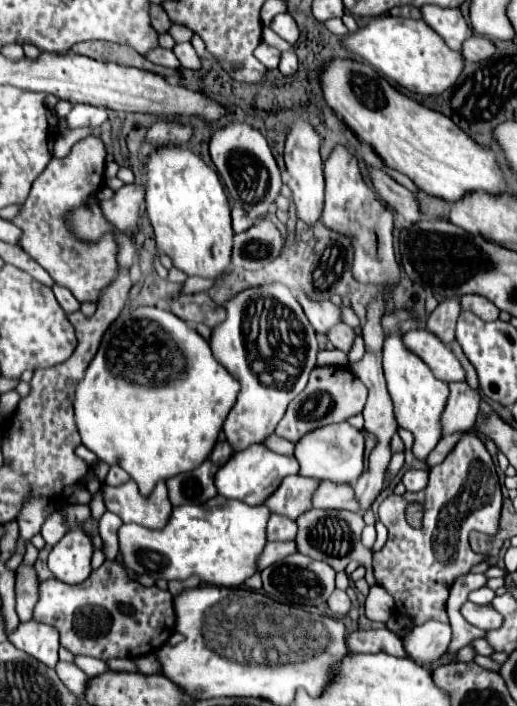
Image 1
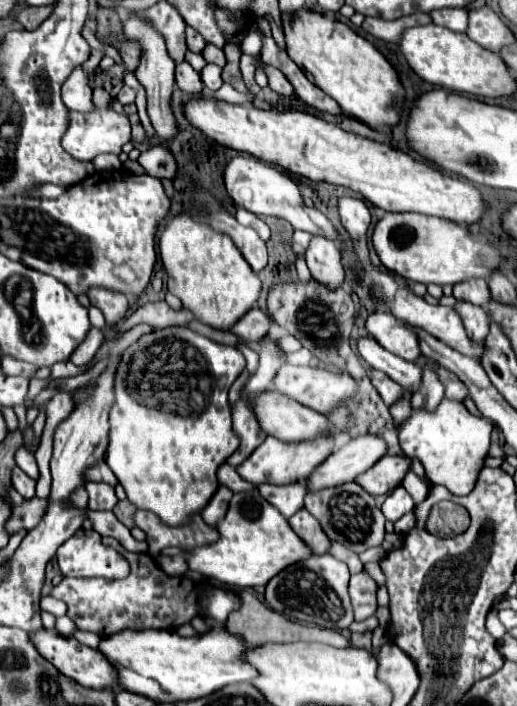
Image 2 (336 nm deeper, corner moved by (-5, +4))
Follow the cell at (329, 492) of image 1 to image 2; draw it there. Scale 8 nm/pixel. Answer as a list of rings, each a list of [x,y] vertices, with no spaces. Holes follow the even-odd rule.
[[[385,455],[369,471],[357,477],[357,483],[365,487],[371,495],[385,495],[399,487],[405,475],[411,471],[411,459],[405,455]]]

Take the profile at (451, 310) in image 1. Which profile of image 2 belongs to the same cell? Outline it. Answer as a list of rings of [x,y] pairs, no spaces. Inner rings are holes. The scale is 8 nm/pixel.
[[[431,361],[431,365],[423,365],[423,387],[421,391],[417,391],[411,397],[411,407],[415,409],[427,409],[427,411],[435,411],[437,405],[443,399],[443,385],[439,383],[433,365],[437,365],[435,361]]]

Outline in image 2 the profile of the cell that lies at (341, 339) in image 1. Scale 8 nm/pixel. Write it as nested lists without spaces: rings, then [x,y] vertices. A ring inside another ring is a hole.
[[[371,369],[369,377],[371,377],[371,383],[379,391],[379,395],[381,395],[381,399],[383,399],[383,403],[387,407],[391,407],[393,403],[397,403],[403,397],[403,387],[397,385],[397,383],[393,383],[393,379],[389,379],[387,375],[383,375],[381,371]]]

